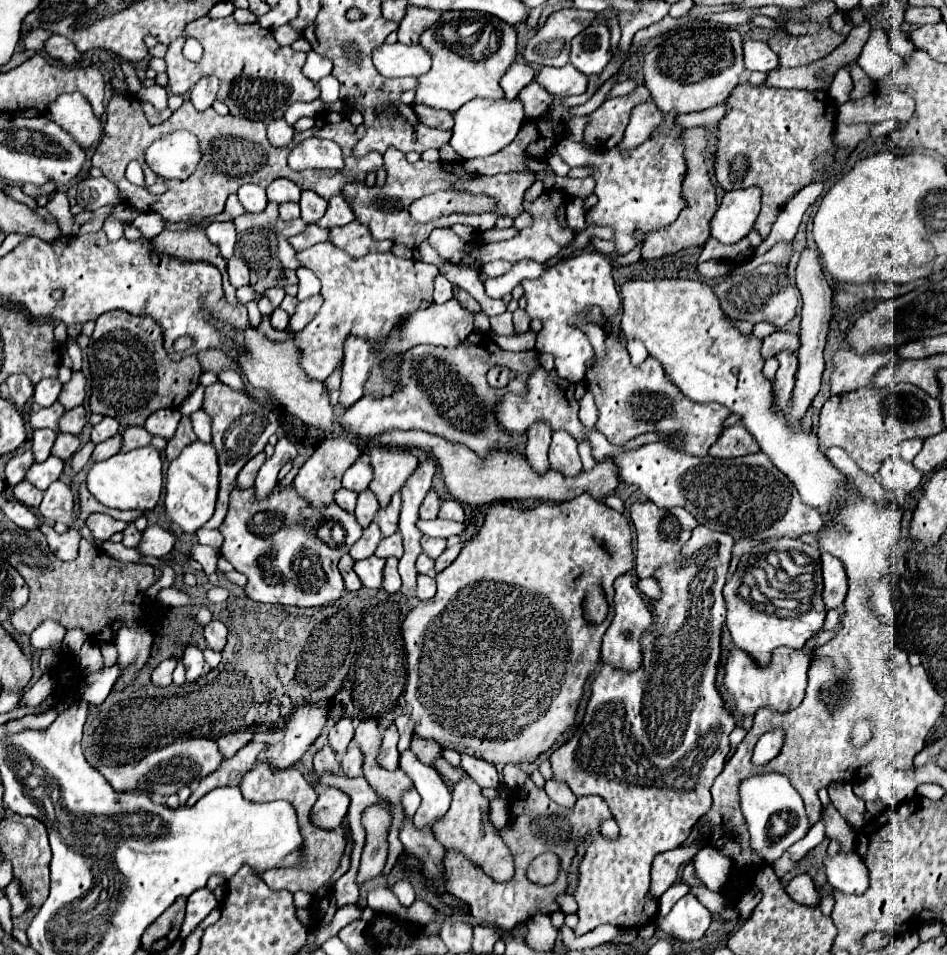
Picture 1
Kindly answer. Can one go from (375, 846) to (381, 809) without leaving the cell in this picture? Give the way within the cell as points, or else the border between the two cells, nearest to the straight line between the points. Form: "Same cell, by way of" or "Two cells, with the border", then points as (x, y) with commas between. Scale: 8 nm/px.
Same cell, by way of (376, 828)

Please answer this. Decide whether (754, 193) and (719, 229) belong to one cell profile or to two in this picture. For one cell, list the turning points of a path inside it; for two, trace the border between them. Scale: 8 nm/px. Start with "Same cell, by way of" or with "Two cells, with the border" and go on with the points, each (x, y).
Same cell, by way of (734, 211)

